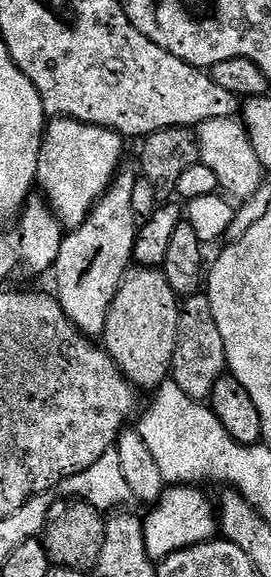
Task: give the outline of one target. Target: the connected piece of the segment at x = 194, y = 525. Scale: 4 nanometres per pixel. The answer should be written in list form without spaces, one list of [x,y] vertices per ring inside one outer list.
[[[173,484],[157,499],[149,519],[144,519],[145,543],[150,558],[164,560],[173,555],[176,550],[185,550],[189,546],[197,546],[201,542],[211,542],[219,534],[219,514],[209,503],[204,489],[193,484]]]

